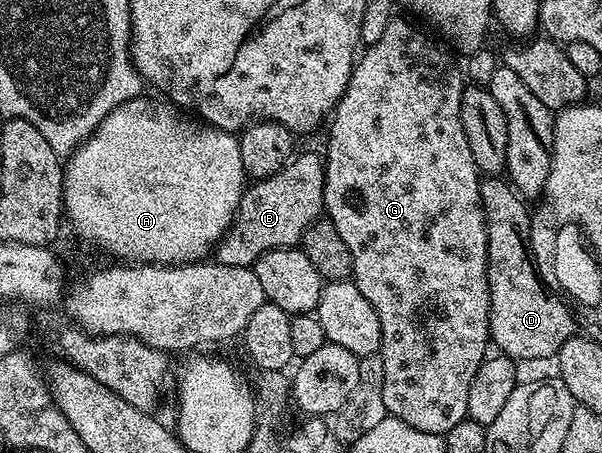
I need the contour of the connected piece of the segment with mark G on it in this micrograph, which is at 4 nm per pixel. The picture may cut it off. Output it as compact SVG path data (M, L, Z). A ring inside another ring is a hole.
M395 16L388 28L384 28L384 36L369 43L365 49L355 61L346 91L334 107L328 122L330 143L327 144L326 150L324 149L324 214L332 224L336 224L336 232L340 232L344 244L348 244L348 252L352 252L354 285L360 288L364 300L368 300L368 304L376 308L376 316L380 316L380 353L384 360L384 408L387 415L399 418L401 422L420 432L444 436L452 428L456 428L456 424L467 421L468 384L472 384L476 368L480 368L482 359L487 357L486 346L488 347L490 342L490 281L486 275L486 217L482 211L480 196L480 171L472 160L472 148L468 148L468 140L460 124L464 78L461 73L458 75L458 70L450 59L451 51L441 50L432 39L425 38L412 23L405 22L402 16Z

